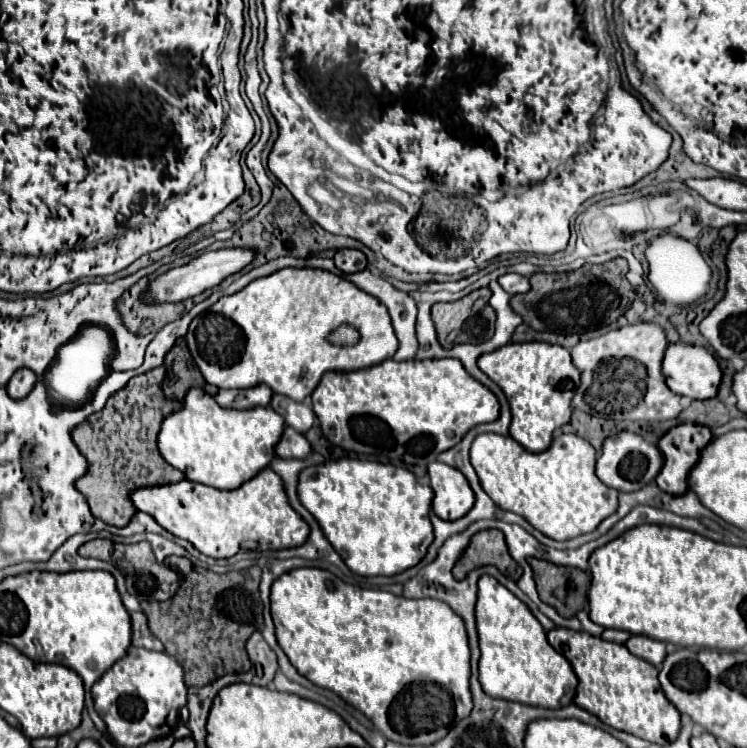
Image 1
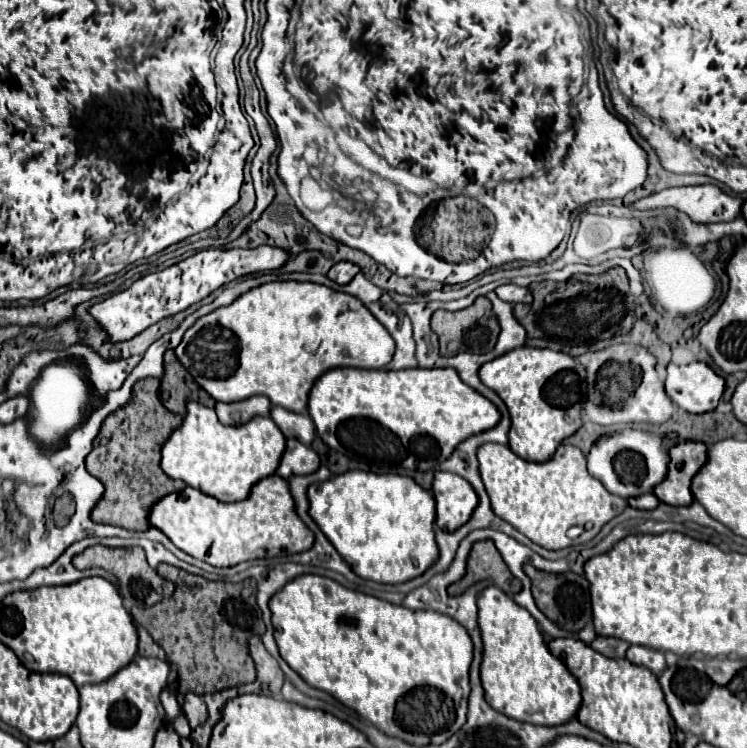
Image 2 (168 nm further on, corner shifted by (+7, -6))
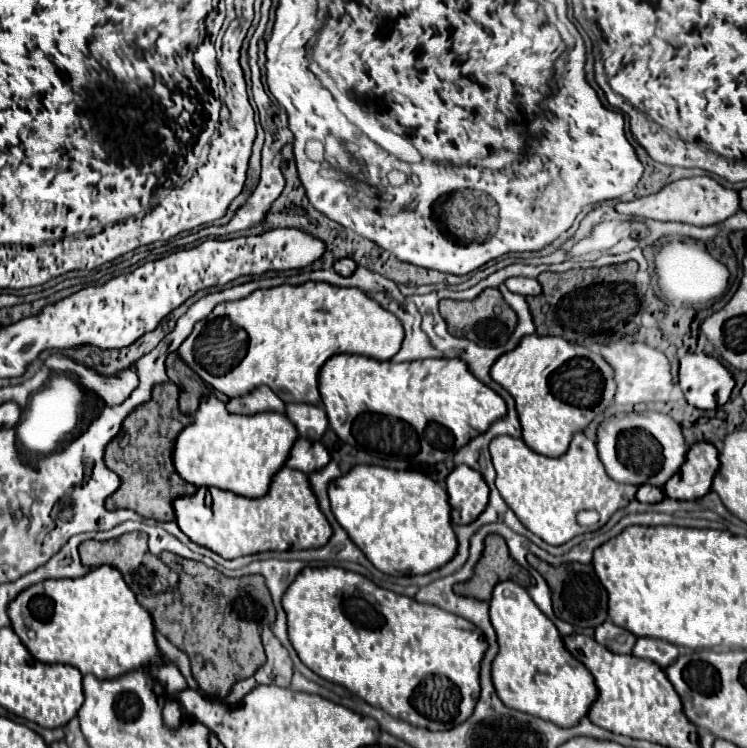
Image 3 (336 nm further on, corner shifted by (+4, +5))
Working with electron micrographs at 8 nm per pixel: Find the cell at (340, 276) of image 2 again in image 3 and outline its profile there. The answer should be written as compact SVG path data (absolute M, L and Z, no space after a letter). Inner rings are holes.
M342 258L334 264L334 270L340 274L340 276L350 276L354 270L356 270L356 262L350 260L350 258Z

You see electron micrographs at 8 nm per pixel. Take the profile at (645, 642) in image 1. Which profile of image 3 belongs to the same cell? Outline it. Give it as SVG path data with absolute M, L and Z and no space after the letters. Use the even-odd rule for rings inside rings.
M638 638L636 646L634 646L634 656L644 658L644 660L652 660L662 668L668 668L676 656L678 656L678 648L666 640L656 640L656 638Z

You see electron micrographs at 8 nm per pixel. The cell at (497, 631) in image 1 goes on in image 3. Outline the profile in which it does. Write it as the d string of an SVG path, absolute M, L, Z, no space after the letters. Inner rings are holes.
M510 580L494 588L490 618L500 644L500 652L492 664L492 680L498 698L508 708L550 720L558 726L578 724L596 702L598 688L590 670L566 650L554 622L540 612L522 586Z

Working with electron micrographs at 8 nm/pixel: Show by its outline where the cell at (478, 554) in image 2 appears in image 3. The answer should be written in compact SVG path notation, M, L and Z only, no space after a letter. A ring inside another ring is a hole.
M488 536L484 554L474 570L474 576L468 582L456 584L454 592L470 598L490 598L492 588L502 580L516 580L520 572L518 564L512 560L508 546L502 536Z

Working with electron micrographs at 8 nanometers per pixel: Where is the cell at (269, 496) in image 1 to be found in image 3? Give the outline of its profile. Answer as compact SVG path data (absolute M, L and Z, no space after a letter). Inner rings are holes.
M286 466L274 476L268 494L260 498L244 498L220 488L198 488L196 496L178 498L174 510L178 526L192 542L210 548L226 560L270 550L322 548L332 536L330 522L318 506L308 476Z

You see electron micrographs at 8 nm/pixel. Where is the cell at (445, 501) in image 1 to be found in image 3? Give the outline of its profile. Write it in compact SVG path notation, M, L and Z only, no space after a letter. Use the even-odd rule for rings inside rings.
M456 466L446 478L446 486L454 524L470 524L486 510L490 488L480 472L470 466Z

